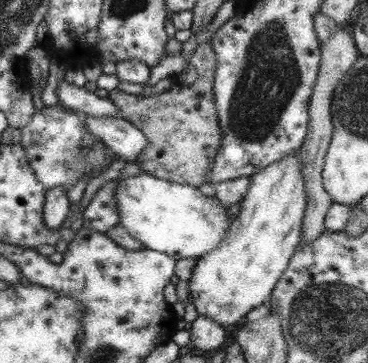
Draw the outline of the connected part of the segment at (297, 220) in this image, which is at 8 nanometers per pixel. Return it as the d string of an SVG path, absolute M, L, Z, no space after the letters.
M295 151L251 175L247 192L239 202L241 208L229 224L227 234L223 236L219 246L195 259L190 278L186 281L186 301L193 304L197 316L203 315L223 327L237 323L251 308L267 304L275 285L280 283L280 275L300 243L306 196L299 169L299 153Z

